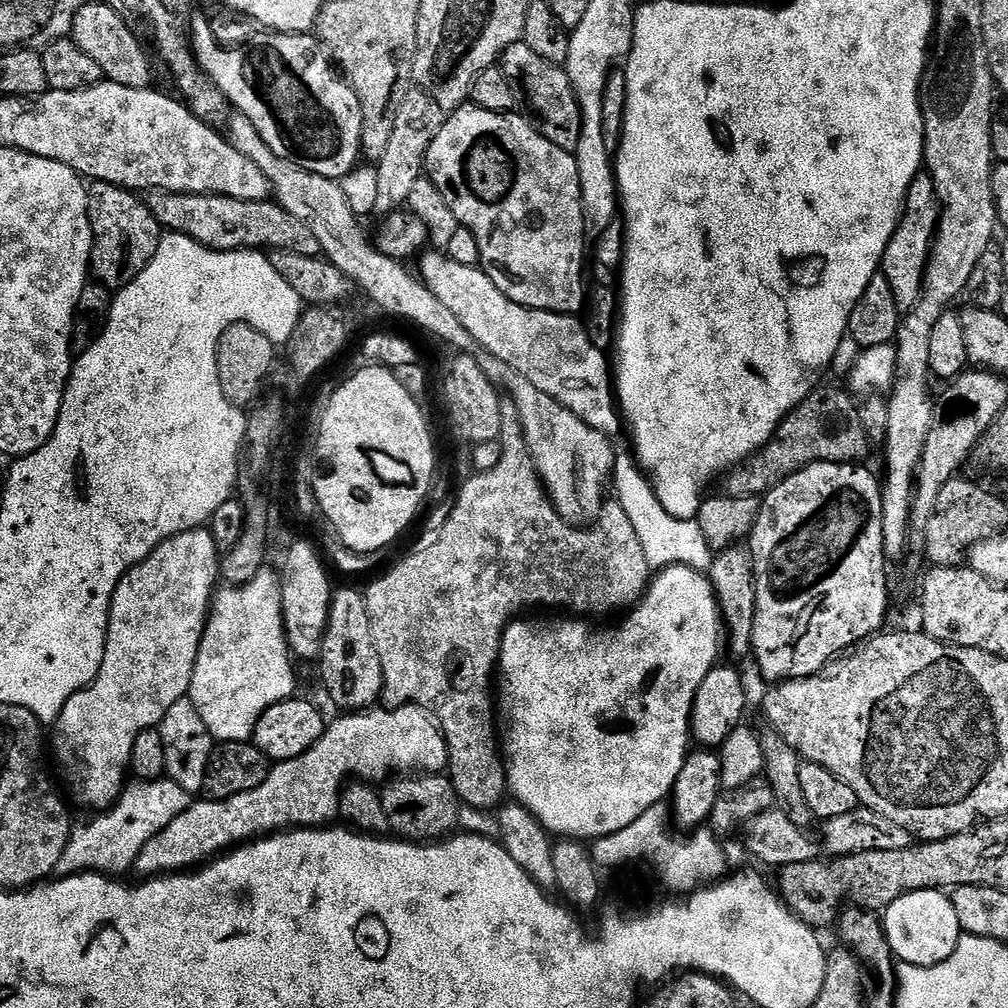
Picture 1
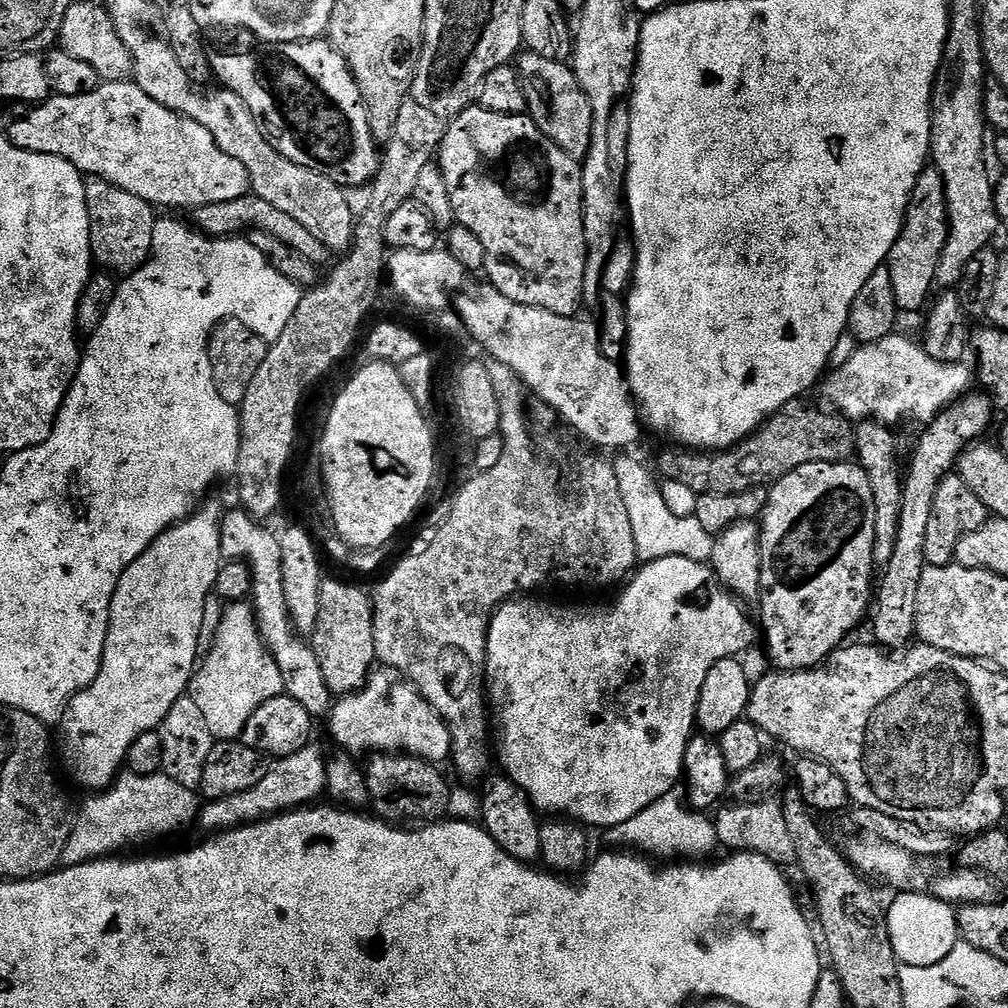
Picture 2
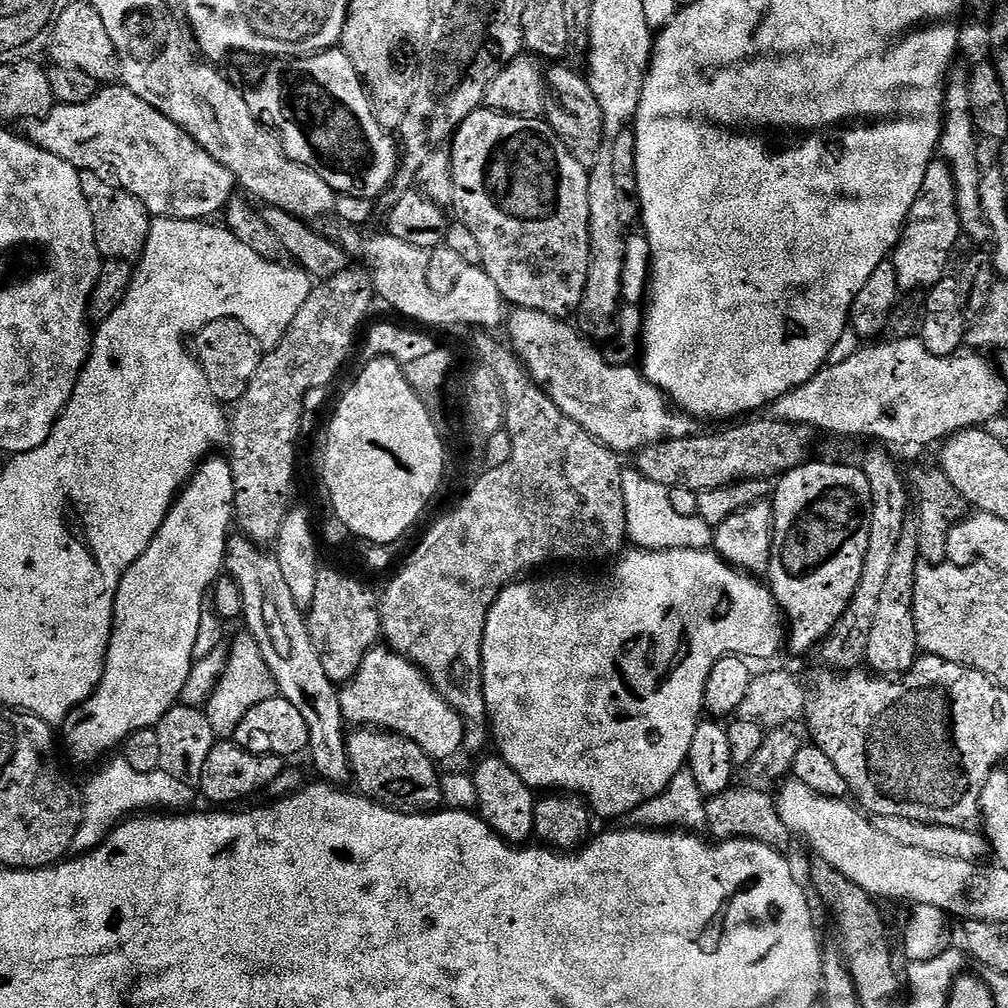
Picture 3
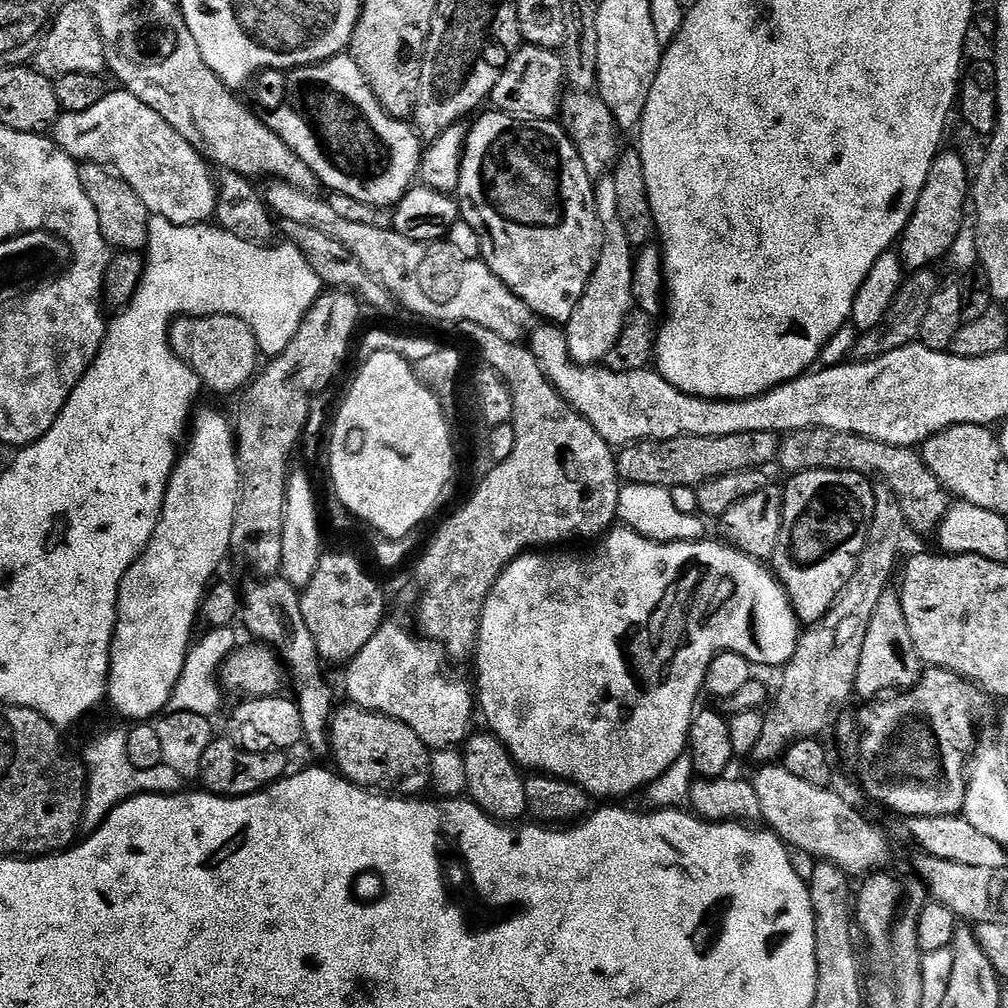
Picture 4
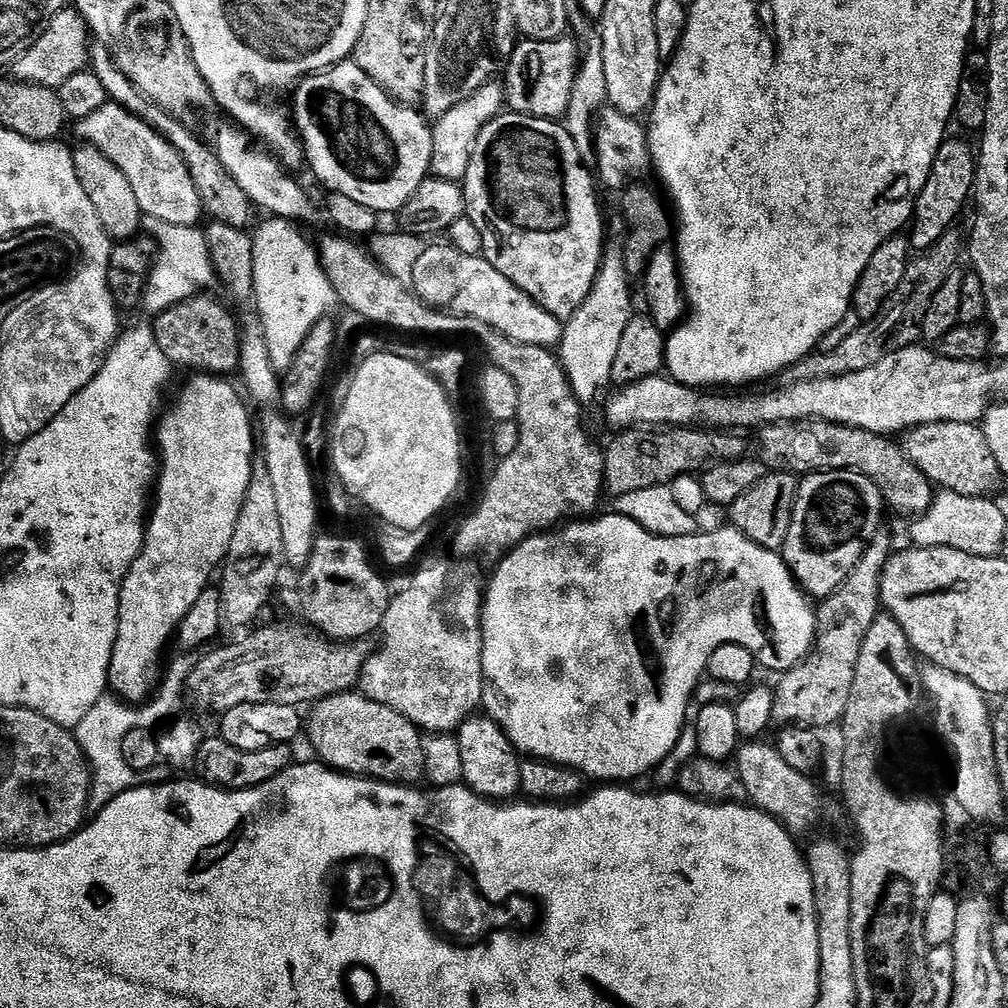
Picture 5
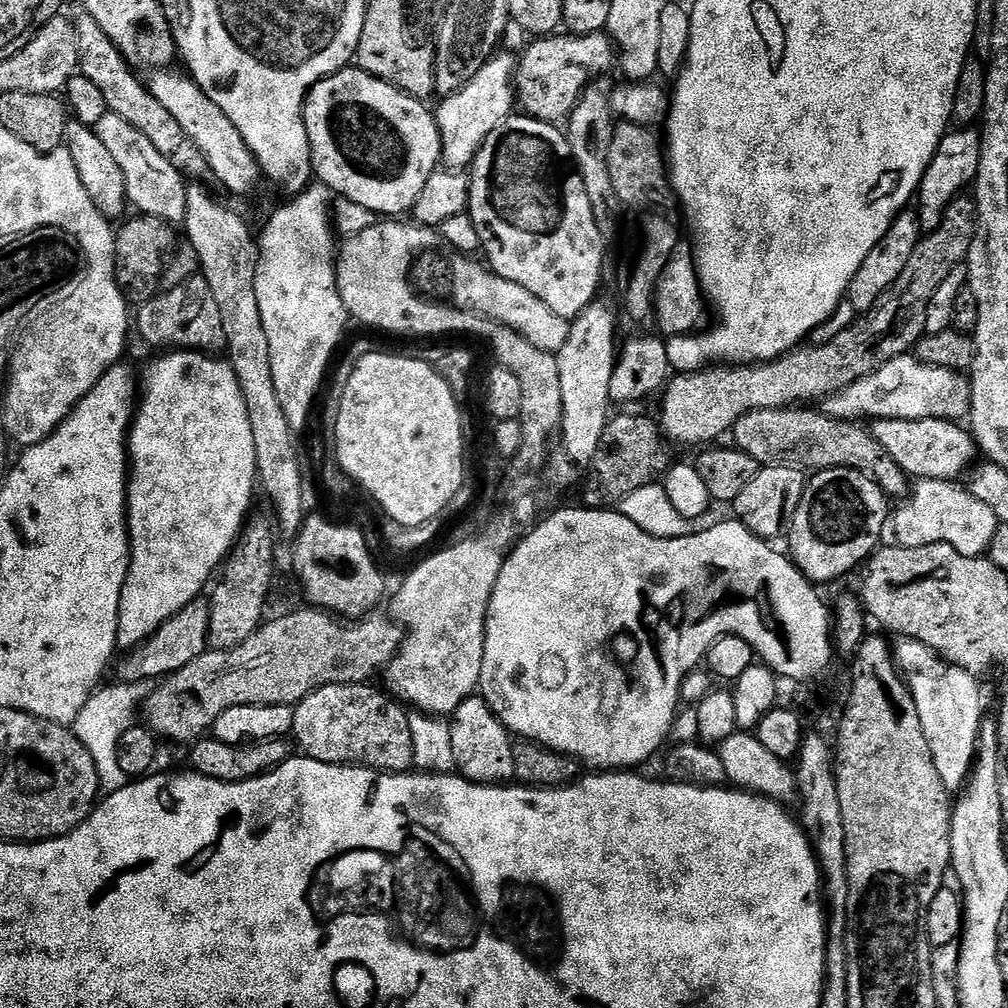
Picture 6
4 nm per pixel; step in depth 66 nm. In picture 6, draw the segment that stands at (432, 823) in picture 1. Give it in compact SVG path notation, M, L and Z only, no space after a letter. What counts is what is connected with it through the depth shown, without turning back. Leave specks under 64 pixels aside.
M335 684L314 690L294 708L291 735L303 755L327 764L351 764L371 768L380 774L404 774L414 765L414 742L410 734L409 713L387 691L366 684Z

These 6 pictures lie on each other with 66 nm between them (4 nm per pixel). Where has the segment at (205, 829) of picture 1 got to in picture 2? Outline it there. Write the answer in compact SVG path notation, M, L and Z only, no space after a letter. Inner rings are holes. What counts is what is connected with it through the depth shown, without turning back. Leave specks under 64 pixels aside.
M376 670L368 677L363 688L357 692L351 692L349 696L341 696L333 703L330 715L326 723L336 739L337 749L348 754L356 752L368 752L367 754L407 754L416 756L419 760L427 760L428 763L439 765L440 760L447 761L452 755L452 739L450 730L440 715L437 714L422 698L422 694L416 687L401 678L391 670ZM315 746L298 750L289 756L279 757L269 767L266 778L258 782L250 790L242 794L234 794L230 798L209 800L201 807L198 824L212 830L227 830L238 828L241 824L251 824L282 812L290 812L294 808L311 805L321 795L325 795L328 782L326 780L326 756L323 756Z

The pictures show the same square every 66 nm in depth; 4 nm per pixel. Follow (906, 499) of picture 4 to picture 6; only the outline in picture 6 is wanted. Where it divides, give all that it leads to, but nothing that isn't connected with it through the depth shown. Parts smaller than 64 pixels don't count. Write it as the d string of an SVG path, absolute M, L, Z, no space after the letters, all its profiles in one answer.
M789 406L787 408L754 408L744 416L738 417L730 429L731 443L741 448L750 458L754 458L760 466L790 466L799 468L808 474L834 470L835 468L849 468L869 476L880 487L884 495L889 498L900 498L909 491L910 478L900 469L898 462L890 458L878 446L871 431L851 420L836 420L832 416L825 416L823 411L807 412L804 406Z

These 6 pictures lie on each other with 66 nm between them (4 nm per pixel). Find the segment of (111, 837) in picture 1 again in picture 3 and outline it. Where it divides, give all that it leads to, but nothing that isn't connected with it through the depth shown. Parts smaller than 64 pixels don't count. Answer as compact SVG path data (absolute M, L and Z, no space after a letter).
M123 758L111 760L101 763L95 769L97 772L89 778L88 785L83 785L84 809L78 834L74 834L73 853L83 854L94 851L125 818L144 814L149 810L176 814L181 810L191 809L195 805L192 803L198 800L197 789L181 782L180 779L175 779L173 775L162 771L141 774L138 770L132 769L130 762L126 762Z

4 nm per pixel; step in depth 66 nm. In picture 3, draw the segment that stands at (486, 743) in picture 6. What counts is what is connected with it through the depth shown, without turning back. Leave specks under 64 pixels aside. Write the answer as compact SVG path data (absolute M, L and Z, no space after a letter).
M491 755L480 758L485 760L478 761L476 769L471 769L470 772L478 796L475 811L481 820L485 820L509 844L527 845L534 836L534 806L538 799L537 793L528 788L526 782L522 782L522 778L514 774L514 770L510 770L510 766L500 755Z

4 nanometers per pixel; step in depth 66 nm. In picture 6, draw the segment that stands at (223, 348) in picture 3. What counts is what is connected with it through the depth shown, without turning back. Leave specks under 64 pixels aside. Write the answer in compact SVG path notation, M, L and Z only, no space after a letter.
M193 274L180 284L171 285L167 290L161 291L150 302L135 309L135 335L137 332L150 347L160 348L156 350L219 353L225 347L224 327L218 302L214 302L214 290L210 290L206 278Z

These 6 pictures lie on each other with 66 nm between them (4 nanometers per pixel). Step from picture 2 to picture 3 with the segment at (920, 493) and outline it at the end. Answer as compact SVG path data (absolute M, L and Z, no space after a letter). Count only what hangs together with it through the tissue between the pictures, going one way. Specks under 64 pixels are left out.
M910 522L902 530L902 539L894 549L890 570L882 595L878 598L878 607L874 613L874 626L870 626L870 642L864 651L866 664L873 673L895 678L912 668L918 655L916 627L914 626L914 578L916 565L921 563L918 550L918 530Z

